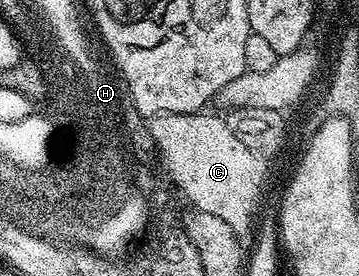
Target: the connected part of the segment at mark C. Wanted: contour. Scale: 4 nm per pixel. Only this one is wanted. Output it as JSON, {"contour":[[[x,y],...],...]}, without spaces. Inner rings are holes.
{"contour":[[[162,114],[151,117],[146,124],[158,160],[168,171],[167,178],[180,188],[183,199],[192,203],[205,217],[216,217],[231,226],[242,246],[249,245],[254,238],[256,221],[252,211],[264,184],[264,168],[261,157],[250,150],[240,150],[242,142],[230,130],[223,115],[210,114]],[[204,124],[204,130],[202,130]]]}

